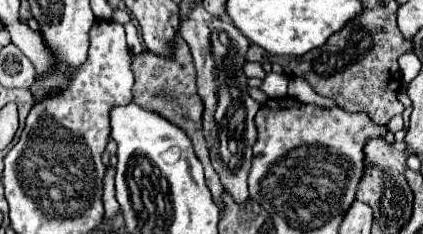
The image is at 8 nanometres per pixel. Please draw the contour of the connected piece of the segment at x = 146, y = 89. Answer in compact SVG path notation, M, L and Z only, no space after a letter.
M177 36L177 48L175 48L175 58L161 58L161 56L153 56L153 54L139 54L133 60L133 74L135 74L135 86L133 86L133 102L137 102L141 108L153 110L161 116L165 116L169 122L181 126L189 138L193 140L193 148L197 158L201 160L203 168L205 168L205 180L211 188L211 194L217 202L217 206L223 210L221 204L221 194L223 194L223 186L219 182L217 172L213 170L211 162L209 162L209 150L205 146L205 138L203 138L203 128L201 128L201 118L203 118L203 102L197 94L197 74L195 74L195 66L193 66L193 58L189 52L189 46L185 44L185 40L181 36Z

